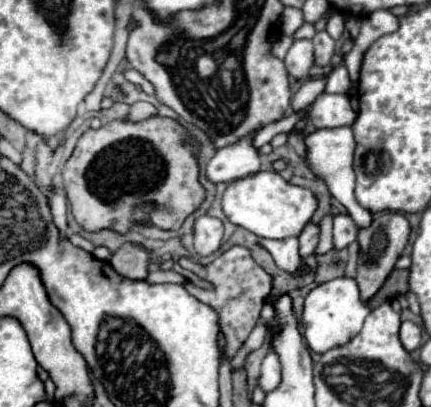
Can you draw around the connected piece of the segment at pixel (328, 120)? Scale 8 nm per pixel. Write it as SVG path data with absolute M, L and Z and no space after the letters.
M321 93L315 99L309 117L311 117L311 121L317 129L343 127L343 125L353 125L355 123L357 111L351 107L351 99L347 95Z

